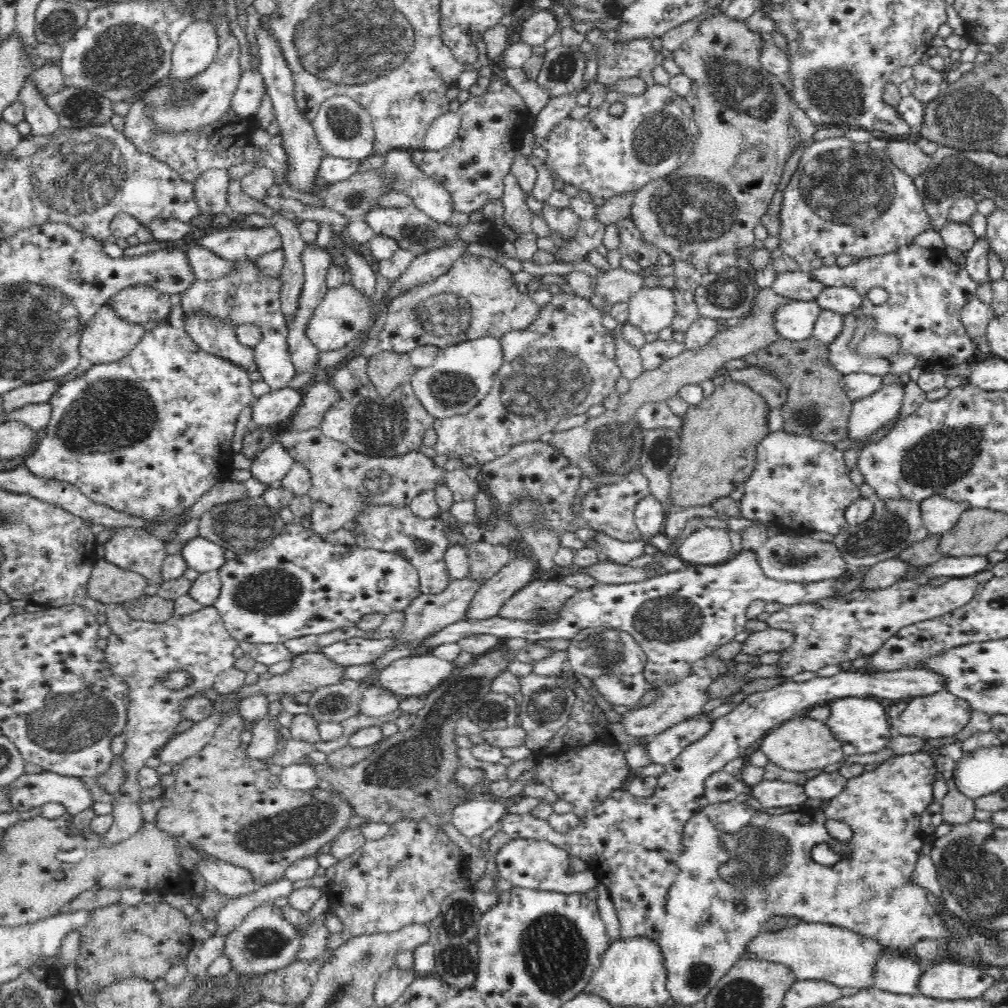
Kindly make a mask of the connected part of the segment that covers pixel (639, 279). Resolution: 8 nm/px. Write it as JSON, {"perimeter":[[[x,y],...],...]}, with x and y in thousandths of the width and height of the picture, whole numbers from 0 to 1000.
{"perimeter":[[[609,266],[604,270],[598,270],[598,274],[592,276],[590,292],[602,296],[605,300],[624,300],[639,285],[640,275],[637,271],[623,270],[616,266]]]}

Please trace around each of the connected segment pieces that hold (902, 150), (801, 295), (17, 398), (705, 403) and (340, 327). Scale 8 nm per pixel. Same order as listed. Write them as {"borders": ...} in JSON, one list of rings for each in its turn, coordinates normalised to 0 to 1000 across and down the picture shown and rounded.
{"borders":[[[[881,139],[878,150],[883,159],[907,178],[922,170],[925,154],[919,153],[914,145],[903,139]]],[[[802,265],[771,272],[765,287],[772,293],[788,299],[808,299],[820,285],[805,271]]],[[[58,375],[42,379],[26,380],[3,391],[3,409],[12,405],[22,405],[24,401],[49,399],[50,395],[65,378]]],[[[720,375],[716,382],[709,384],[704,393],[691,402],[685,402],[677,413],[676,439],[671,466],[666,470],[665,490],[670,506],[680,502],[705,501],[712,493],[722,492],[732,480],[740,478],[751,457],[750,442],[766,428],[762,424],[762,411],[766,407],[760,396],[746,387],[739,379],[728,379]]],[[[345,280],[332,287],[324,287],[321,296],[306,321],[306,336],[313,341],[319,350],[342,346],[347,340],[359,335],[359,331],[367,328],[371,321],[367,309],[370,303],[369,294],[363,294]]]]}

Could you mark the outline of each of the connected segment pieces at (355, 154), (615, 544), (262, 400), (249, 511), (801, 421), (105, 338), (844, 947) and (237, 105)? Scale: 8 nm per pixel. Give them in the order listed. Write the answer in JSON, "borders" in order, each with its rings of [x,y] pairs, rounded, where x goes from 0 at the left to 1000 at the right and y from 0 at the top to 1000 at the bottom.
{"borders":[[[[330,95],[320,101],[309,122],[318,147],[327,155],[360,161],[372,153],[372,131],[367,112],[346,95]]],[[[592,528],[590,537],[596,548],[599,548],[599,550],[603,552],[604,557],[616,561],[623,561],[625,556],[637,552],[639,550],[639,542],[643,539],[637,534],[625,538],[619,538],[604,533],[597,528]]],[[[280,384],[269,388],[249,399],[250,420],[273,423],[280,417],[289,416],[301,399],[301,388]]],[[[255,493],[249,497],[228,497],[206,505],[197,514],[196,528],[198,533],[205,534],[222,546],[238,550],[266,544],[283,520],[277,505],[266,502],[260,493]]],[[[773,334],[773,336],[751,349],[752,360],[764,365],[767,371],[774,376],[782,386],[782,395],[774,406],[779,416],[777,426],[786,431],[800,432],[827,440],[840,435],[841,419],[845,409],[846,398],[841,395],[836,382],[836,372],[831,369],[822,358],[822,342],[813,339],[810,334],[800,337],[786,338]]],[[[100,304],[78,339],[78,350],[91,362],[107,361],[129,351],[145,332],[143,323],[127,321],[107,305]]],[[[796,916],[778,920],[775,924],[754,924],[739,942],[742,950],[755,950],[785,960],[791,972],[818,972],[831,980],[851,982],[867,979],[866,968],[870,952],[879,945],[868,932],[826,917]]],[[[246,67],[239,73],[236,87],[229,101],[229,107],[243,118],[252,117],[264,94],[266,94],[265,85],[261,75],[259,72]]]]}

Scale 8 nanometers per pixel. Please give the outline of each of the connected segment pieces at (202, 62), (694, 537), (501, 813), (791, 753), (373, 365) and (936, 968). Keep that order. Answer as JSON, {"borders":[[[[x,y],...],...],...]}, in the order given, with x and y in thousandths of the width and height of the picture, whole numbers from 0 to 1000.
{"borders":[[[[192,21],[180,32],[172,48],[168,75],[174,79],[185,79],[202,71],[212,60],[217,43],[210,22]]],[[[698,523],[682,532],[670,547],[682,560],[713,561],[728,554],[722,525]]],[[[483,789],[452,800],[447,817],[460,829],[470,831],[497,813],[504,807],[502,801],[499,793],[490,793]]],[[[802,709],[786,712],[777,717],[774,721],[769,721],[758,730],[752,741],[764,756],[788,766],[800,766],[808,762],[819,762],[823,758],[829,758],[837,754],[835,735],[823,725],[819,716],[808,714]]],[[[391,348],[376,349],[365,356],[364,370],[371,380],[378,394],[384,394],[394,383],[407,380],[409,372],[414,365],[408,360],[406,350],[396,350]]],[[[936,953],[921,959],[912,972],[912,986],[933,992],[974,989],[987,973],[973,958]]]]}

